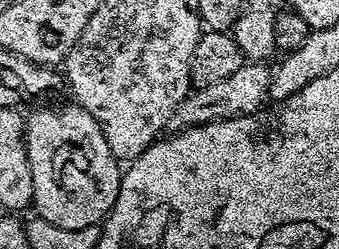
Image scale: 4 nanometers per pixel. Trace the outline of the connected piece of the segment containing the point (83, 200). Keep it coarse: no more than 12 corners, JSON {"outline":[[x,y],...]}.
{"outline":[[76,104],[25,121],[36,217],[97,226],[123,173]]}

